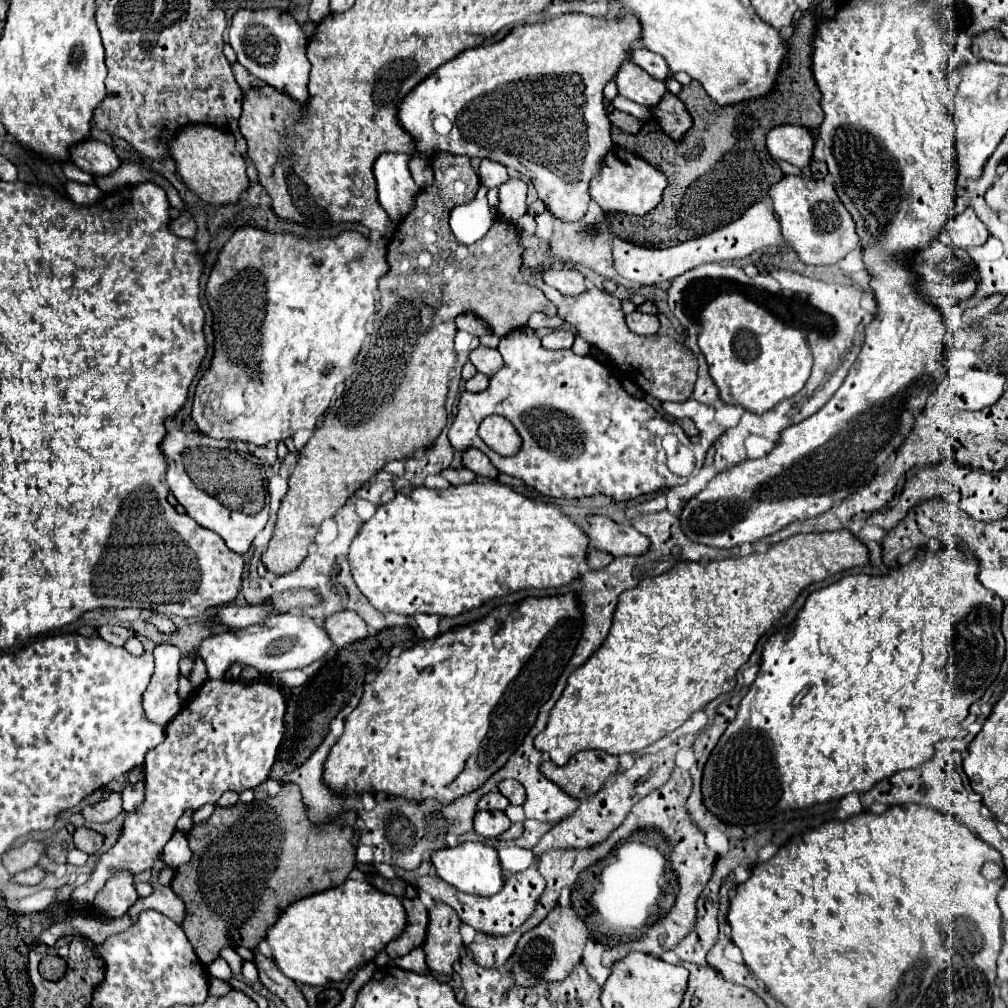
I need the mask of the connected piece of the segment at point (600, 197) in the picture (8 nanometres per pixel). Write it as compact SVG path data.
M613 145L611 151L605 155L599 173L591 179L589 193L591 193L591 199L603 209L605 215L625 213L625 215L643 217L659 205L667 185L669 185L669 179L663 175L663 171L659 171L639 155L619 145Z

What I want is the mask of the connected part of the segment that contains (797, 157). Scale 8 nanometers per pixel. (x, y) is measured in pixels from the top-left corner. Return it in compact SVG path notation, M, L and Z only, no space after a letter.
M779 125L767 133L767 149L775 159L783 159L799 169L807 169L813 159L815 139L807 127Z

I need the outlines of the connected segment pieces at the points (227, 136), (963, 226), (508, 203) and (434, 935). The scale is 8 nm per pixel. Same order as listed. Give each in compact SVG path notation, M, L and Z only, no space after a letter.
M189 125L177 133L177 139L171 143L171 157L177 163L187 187L197 193L209 205L227 205L237 203L241 193L249 189L247 163L243 155L235 149L235 137L231 133L219 131L211 125Z
M967 207L961 213L955 213L949 221L949 233L951 233L951 241L955 247L967 249L973 245L983 245L989 237L987 227L983 225L983 221L975 215L975 211L971 207Z
M511 177L499 187L499 209L497 217L503 217L503 221L517 221L527 213L527 183L519 177Z
M437 901L429 909L429 923L423 951L427 955L427 965L431 971L443 975L449 975L453 971L453 965L459 959L461 949L459 925L461 919L449 905Z

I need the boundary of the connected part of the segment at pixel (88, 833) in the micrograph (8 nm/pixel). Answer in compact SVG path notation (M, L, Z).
M87 827L77 828L73 837L75 837L75 847L79 851L85 851L87 855L97 853L101 849L101 845L105 843L105 837L101 833L97 833L97 831Z

